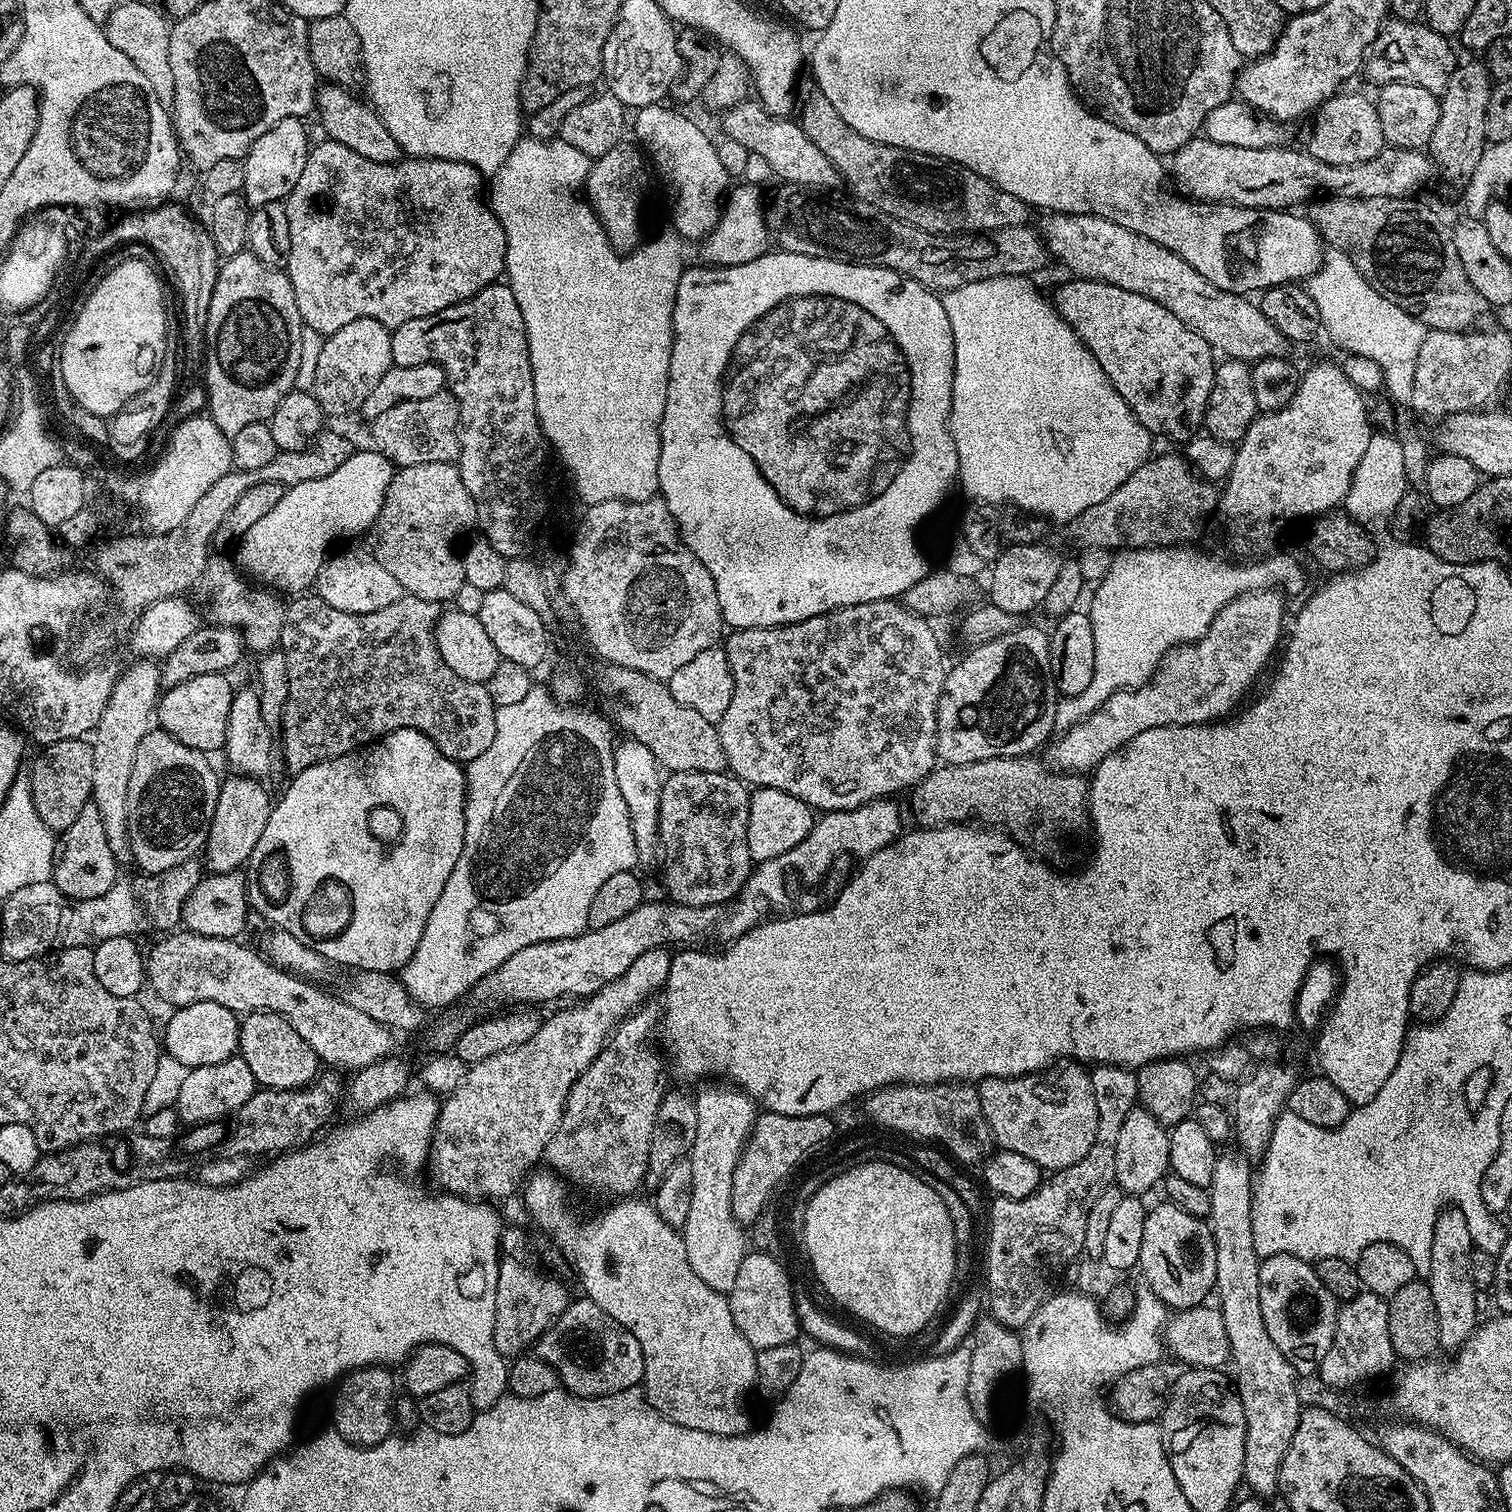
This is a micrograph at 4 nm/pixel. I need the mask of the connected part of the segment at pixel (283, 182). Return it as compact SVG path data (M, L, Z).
M298 116L282 118L282 122L270 126L270 130L266 130L266 134L262 134L262 138L258 138L244 155L246 182L242 195L249 209L266 206L266 202L283 202L287 200L290 190L294 190L310 151L308 128L304 123Z

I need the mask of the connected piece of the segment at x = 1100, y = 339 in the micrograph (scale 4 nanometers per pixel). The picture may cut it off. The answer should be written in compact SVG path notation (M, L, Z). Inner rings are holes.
M1068 278L1054 295L1054 303L1060 317L1076 331L1076 337L1088 347L1090 354L1094 354L1098 366L1102 366L1106 374L1111 391L1123 404L1130 406L1138 424L1147 428L1149 433L1156 435L1157 432L1160 436L1181 442L1201 431L1218 363L1214 349L1202 334L1170 314L1166 306L1158 306L1158 302L1150 302L1150 298L1142 294L1097 280Z

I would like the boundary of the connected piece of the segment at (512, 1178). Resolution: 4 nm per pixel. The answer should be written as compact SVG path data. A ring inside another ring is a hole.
M664 946L646 950L646 954L638 957L624 976L602 986L596 995L587 997L583 1002L573 1003L576 1004L573 1008L564 1008L554 1013L549 1020L547 1017L530 1042L522 1042L522 1046L494 1054L494 1058L486 1058L471 1065L464 1073L464 1081L451 1094L443 1097L438 1108L426 1161L427 1171L432 1171L436 1179L435 1187L447 1190L454 1196L463 1196L465 1200L481 1202L504 1200L515 1190L516 1183L518 1188L521 1181L539 1165L536 1163L541 1163L546 1142L550 1142L564 1113L570 1086L579 1078L580 1073L588 1069L592 1060L598 1058L616 1025L625 1016L637 1011L655 988L656 991L663 989L672 957L673 953Z

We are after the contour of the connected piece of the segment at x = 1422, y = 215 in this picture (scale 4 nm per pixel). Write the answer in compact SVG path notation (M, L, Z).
M1328 194L1316 198L1307 205L1306 215L1320 230L1325 245L1337 252L1345 252L1354 266L1392 304L1402 306L1406 314L1423 322L1425 329L1440 332L1463 332L1477 327L1476 324L1489 311L1489 304L1466 278L1462 270L1462 258L1454 247L1454 238L1449 221L1444 221L1428 204L1419 204L1419 199L1405 198L1364 198Z

